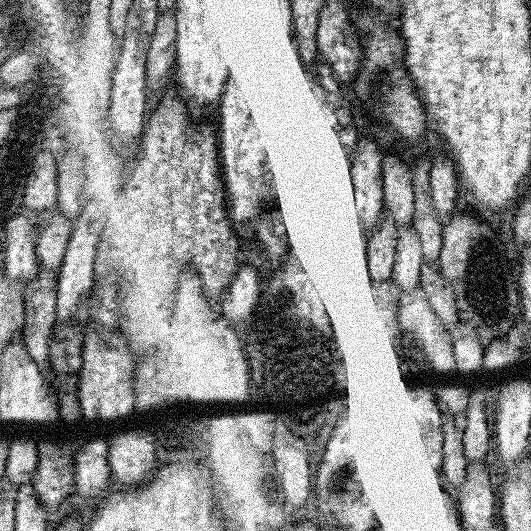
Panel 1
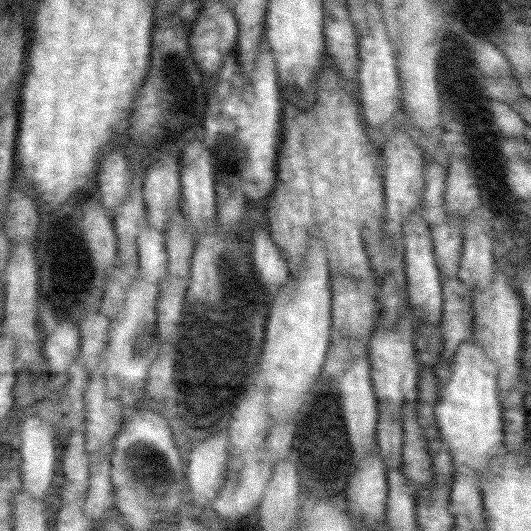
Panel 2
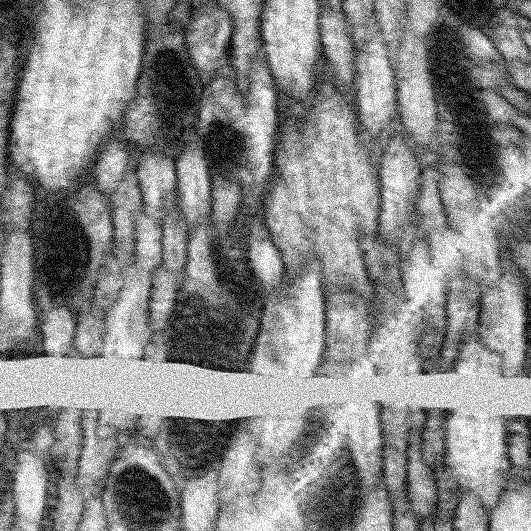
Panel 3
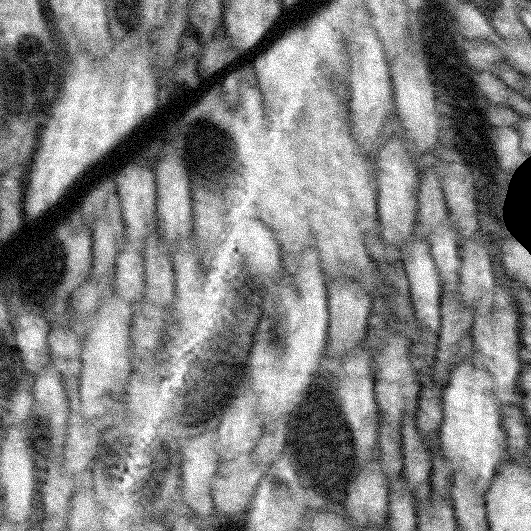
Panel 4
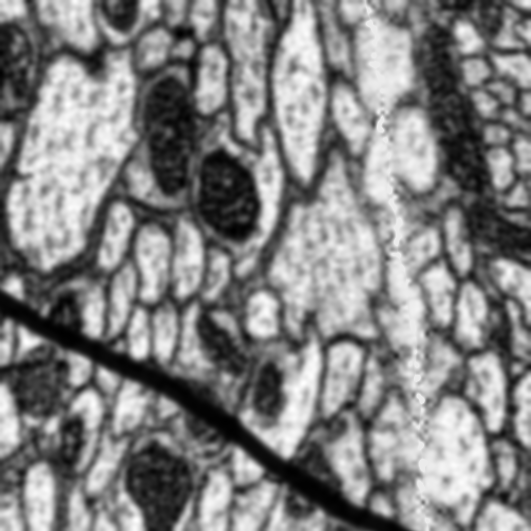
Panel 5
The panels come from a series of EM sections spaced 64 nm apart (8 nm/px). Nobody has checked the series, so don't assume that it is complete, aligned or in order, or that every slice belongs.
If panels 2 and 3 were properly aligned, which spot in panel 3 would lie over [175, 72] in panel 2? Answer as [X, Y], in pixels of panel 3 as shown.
[170, 67]

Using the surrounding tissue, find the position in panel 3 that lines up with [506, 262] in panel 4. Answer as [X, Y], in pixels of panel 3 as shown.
[513, 260]

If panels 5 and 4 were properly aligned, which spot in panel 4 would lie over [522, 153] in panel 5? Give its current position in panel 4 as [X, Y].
[525, 132]

